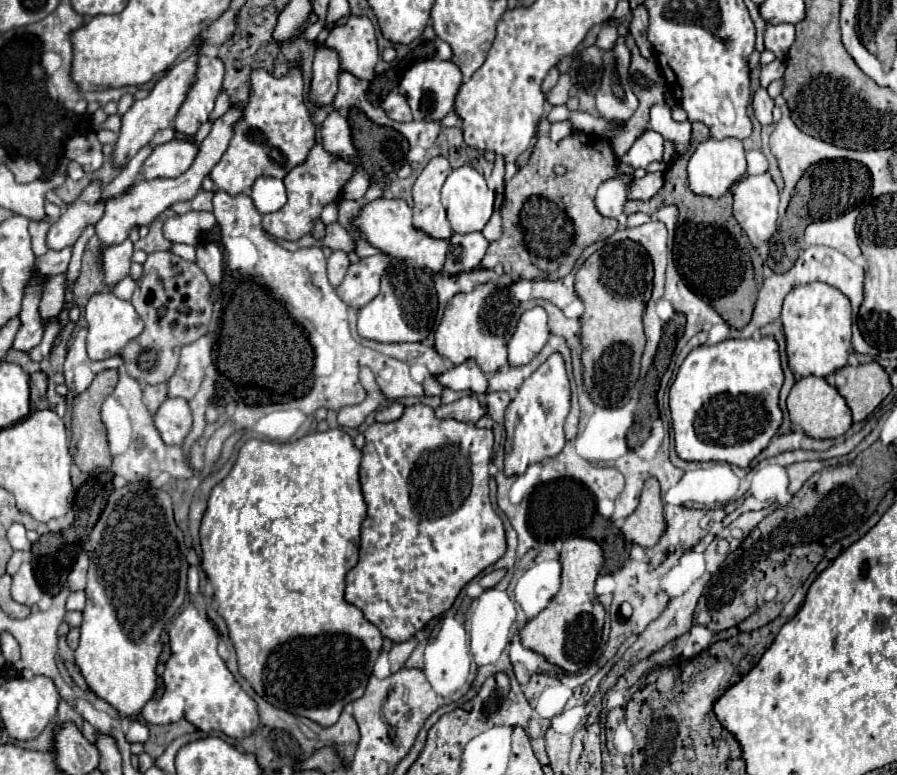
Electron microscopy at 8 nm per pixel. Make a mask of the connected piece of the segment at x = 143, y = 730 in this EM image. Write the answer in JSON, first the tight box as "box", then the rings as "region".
{"box":[125,721,149,743],"region":[[[133,721],[131,727],[129,727],[129,731],[125,733],[125,739],[129,743],[145,743],[147,737],[149,737],[149,729],[145,725],[141,725],[139,721]]]}

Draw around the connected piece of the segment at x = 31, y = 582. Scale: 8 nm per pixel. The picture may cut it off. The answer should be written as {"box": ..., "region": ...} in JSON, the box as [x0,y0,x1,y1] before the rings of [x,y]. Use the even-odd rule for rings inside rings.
{"box":[11,561,41,605],"region":[[[25,561],[19,571],[13,575],[13,587],[11,587],[11,595],[17,603],[23,603],[23,605],[37,605],[37,601],[41,599],[41,589],[33,577],[33,569],[31,569],[31,563]]]}

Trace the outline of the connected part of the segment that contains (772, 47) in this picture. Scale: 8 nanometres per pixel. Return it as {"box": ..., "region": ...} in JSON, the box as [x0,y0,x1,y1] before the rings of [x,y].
{"box":[763,23,795,59],"region":[[[765,23],[763,41],[765,41],[765,49],[773,52],[776,58],[784,59],[795,41],[795,25],[791,25],[791,23],[779,23],[779,25]]]}

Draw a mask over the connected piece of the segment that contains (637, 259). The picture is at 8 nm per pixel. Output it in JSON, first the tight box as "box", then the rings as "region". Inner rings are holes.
{"box":[575,241,653,407],"region":[[[617,241],[605,243],[603,249],[595,251],[577,271],[575,277],[575,291],[579,293],[581,301],[585,303],[585,313],[581,317],[581,345],[583,345],[583,379],[591,399],[601,407],[619,407],[627,403],[627,391],[635,385],[639,377],[639,363],[645,347],[645,333],[643,333],[643,311],[651,297],[653,287],[653,263],[647,249],[635,241]]]}

